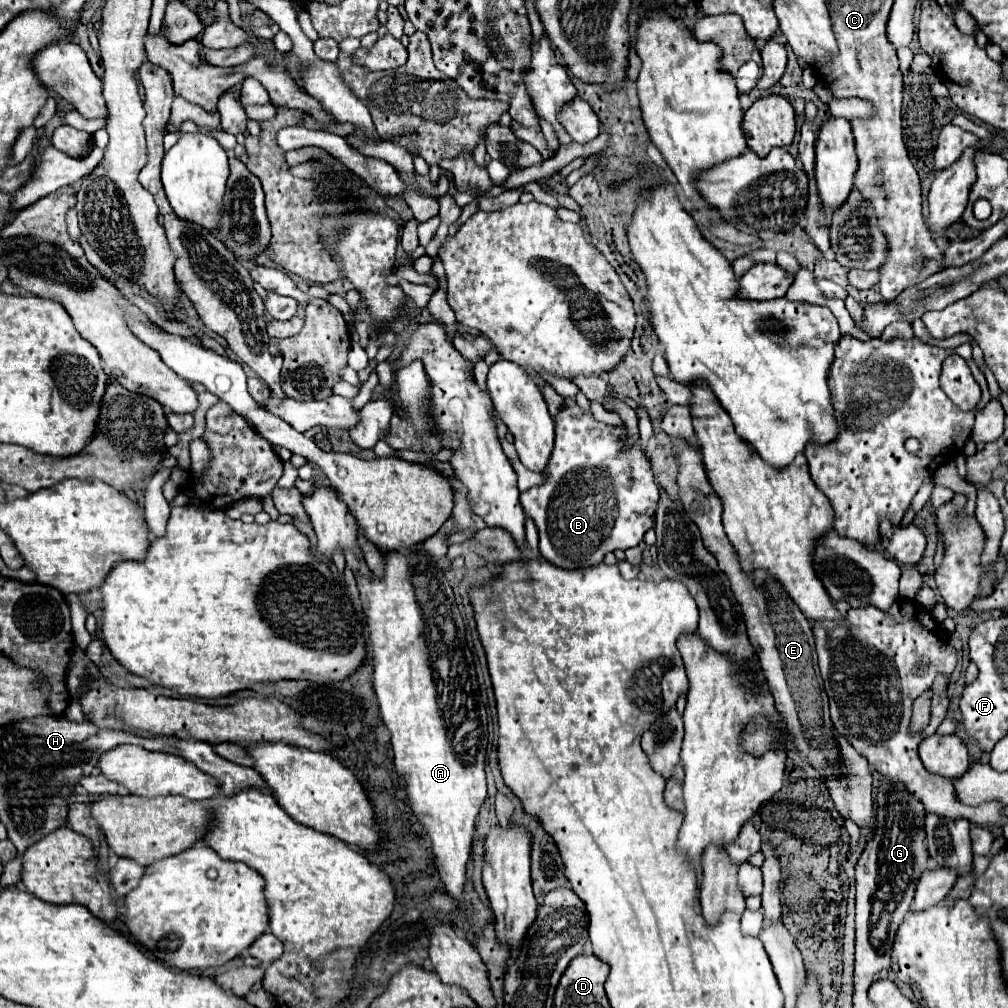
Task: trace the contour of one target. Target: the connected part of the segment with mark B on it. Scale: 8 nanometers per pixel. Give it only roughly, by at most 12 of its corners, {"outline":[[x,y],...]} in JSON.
{"outline":[[556,415],[520,493],[540,553],[598,565],[654,527],[658,487],[626,425]]}

